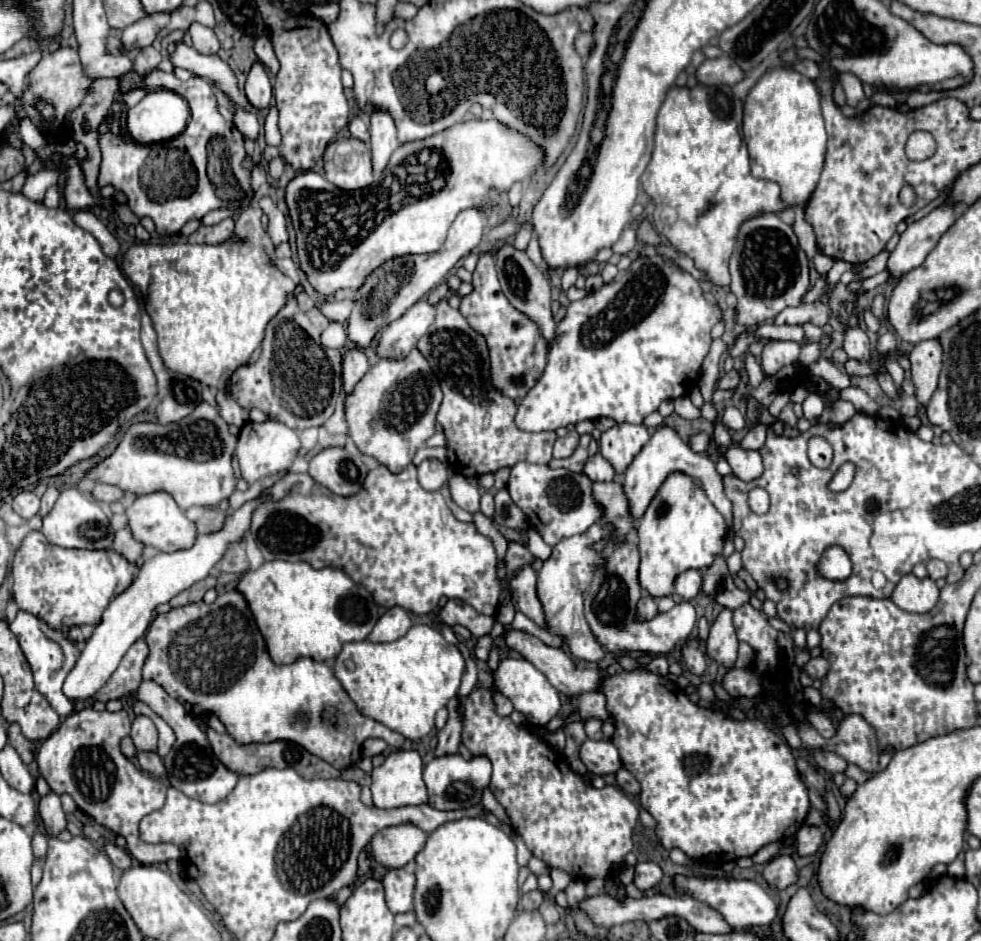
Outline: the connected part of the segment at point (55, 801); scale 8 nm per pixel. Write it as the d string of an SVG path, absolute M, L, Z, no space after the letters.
M48 793L46 797L40 799L38 813L42 817L44 831L48 837L58 837L68 825L68 817L62 811L62 805L60 805L60 799L56 793Z

